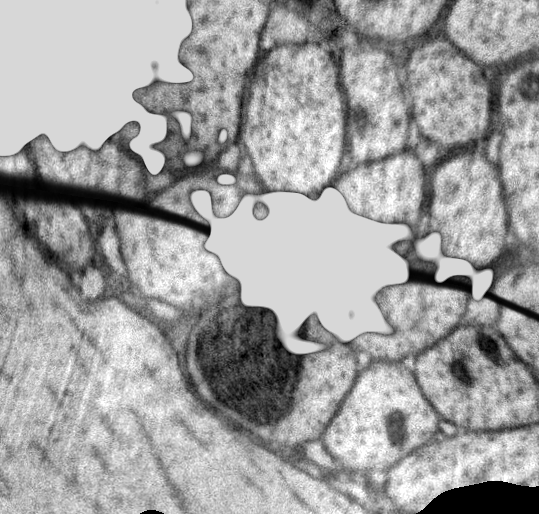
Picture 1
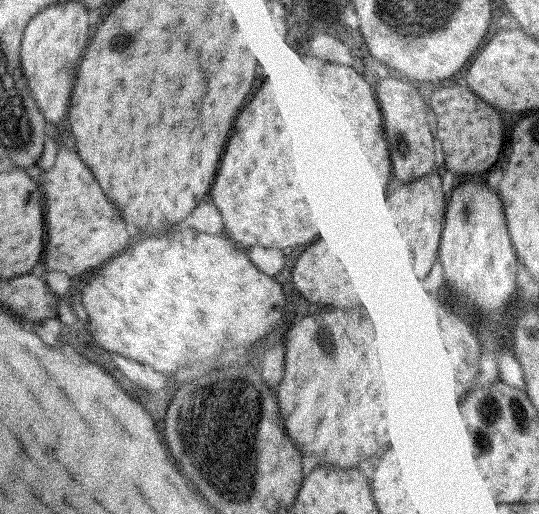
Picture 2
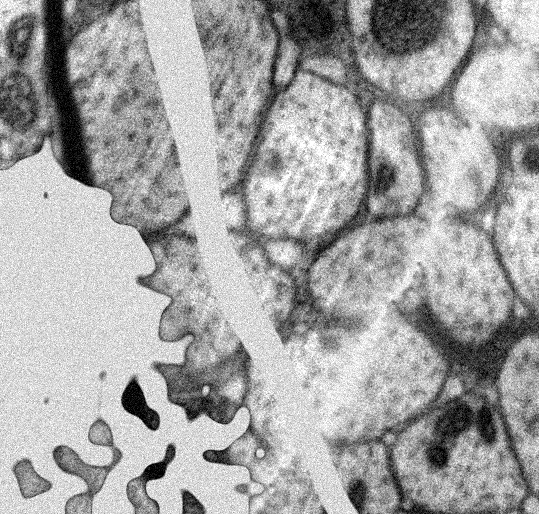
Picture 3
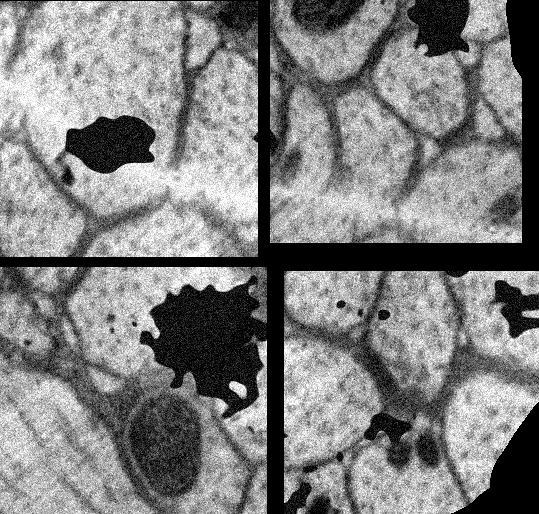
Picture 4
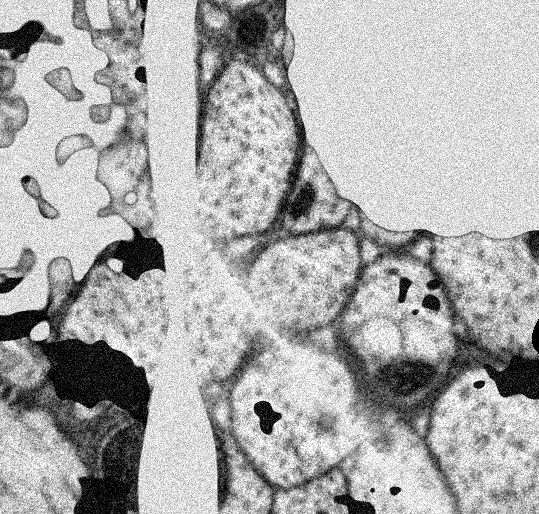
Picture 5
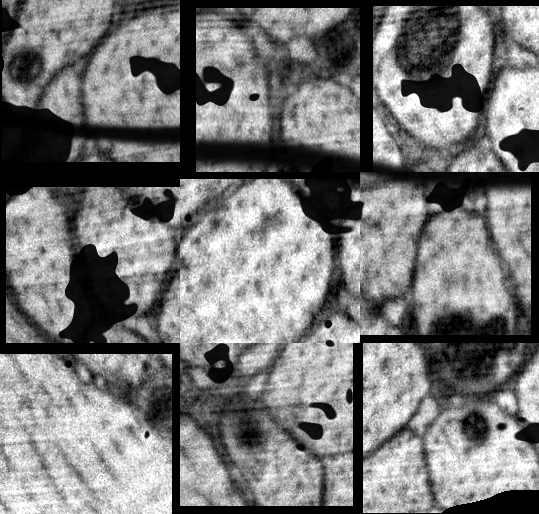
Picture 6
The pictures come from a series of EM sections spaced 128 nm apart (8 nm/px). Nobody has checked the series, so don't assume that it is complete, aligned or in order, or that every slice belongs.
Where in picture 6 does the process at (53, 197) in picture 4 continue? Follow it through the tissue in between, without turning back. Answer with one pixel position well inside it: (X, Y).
(128, 260)

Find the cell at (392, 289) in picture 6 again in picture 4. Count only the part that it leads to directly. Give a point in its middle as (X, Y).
(331, 283)

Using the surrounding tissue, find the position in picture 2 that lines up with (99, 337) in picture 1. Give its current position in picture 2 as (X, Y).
(64, 381)

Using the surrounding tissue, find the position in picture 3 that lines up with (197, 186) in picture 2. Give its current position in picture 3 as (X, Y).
(224, 172)

